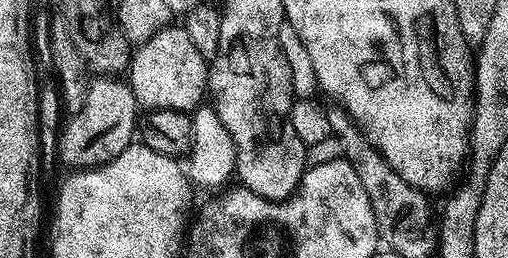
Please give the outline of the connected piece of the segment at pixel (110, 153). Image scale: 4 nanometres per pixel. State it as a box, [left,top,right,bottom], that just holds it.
[58,77,140,169]

